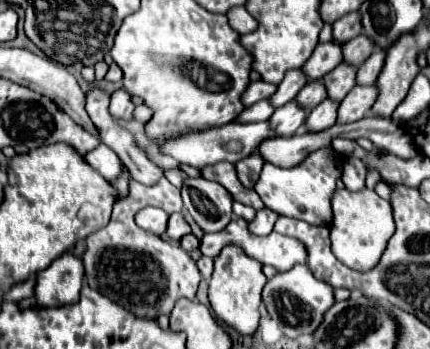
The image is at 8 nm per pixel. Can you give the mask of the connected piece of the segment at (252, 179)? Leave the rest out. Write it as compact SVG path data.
M258 152L252 154L252 156L248 156L248 158L244 158L244 160L240 160L240 162L236 162L236 170L238 170L240 182L242 182L244 186L254 188L258 176L260 176L260 172L262 172L264 162L266 162L266 160L264 160L262 154L258 154Z

